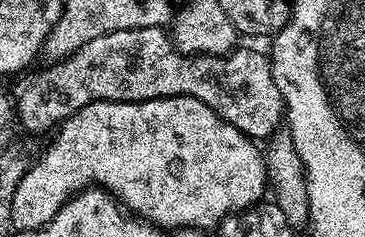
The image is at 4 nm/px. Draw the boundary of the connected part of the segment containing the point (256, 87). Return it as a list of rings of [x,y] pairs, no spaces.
[[[172,38],[165,43],[165,99],[172,95],[190,95],[206,103],[223,121],[235,125],[254,141],[268,140],[277,134],[285,117],[285,102],[275,85],[273,65],[257,51],[232,52],[233,67],[221,57],[200,60],[201,71],[192,58],[177,50]]]

